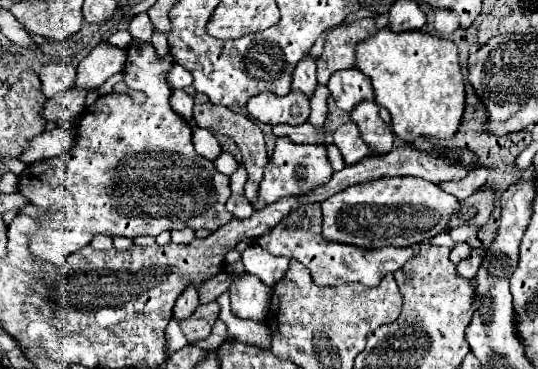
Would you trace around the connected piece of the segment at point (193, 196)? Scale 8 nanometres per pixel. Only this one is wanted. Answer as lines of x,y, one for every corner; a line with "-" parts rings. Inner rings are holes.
134,41
132,47
128,49
128,59
126,59
126,67
124,67
124,83
128,89
132,91
140,91
146,95
144,103
136,103
128,93
122,93
122,95
116,95
116,93
108,93
108,95
102,95
98,97
92,105
88,105
82,115
80,115
80,121
78,121
78,127
76,127
76,139
74,139
74,145
72,149
68,149
66,153
58,155
58,157
50,157
50,159
42,159
42,161
36,161
32,165
26,167
26,171
18,177
18,193
26,197
28,205
34,205
38,209
44,209
42,215
38,215
38,231
30,237
30,251
36,259
40,261
46,261
46,263
54,263
54,265
64,265
68,255
76,253
80,247
88,245
96,235
106,235
106,237
138,237
138,235
160,235
162,231
174,231
174,229
206,229
206,231
216,231
218,227
222,227
224,223
228,223
232,219
232,215
224,209
224,203
230,195
230,179
226,175
222,175
212,161
200,157
194,147
192,147
192,131
188,127
188,123
170,109
170,95
172,95
172,89
168,87
166,83
166,71
170,71
174,67
174,59
170,55
166,55
164,59
158,59
154,47
150,43
140,43
140,41

